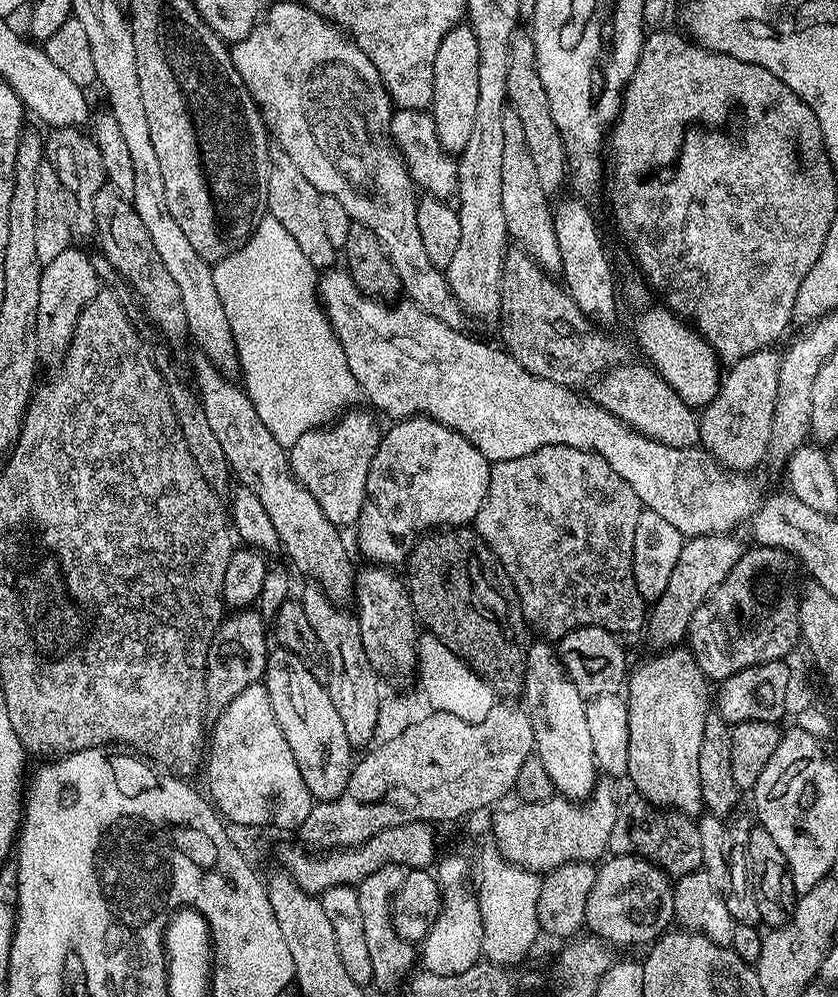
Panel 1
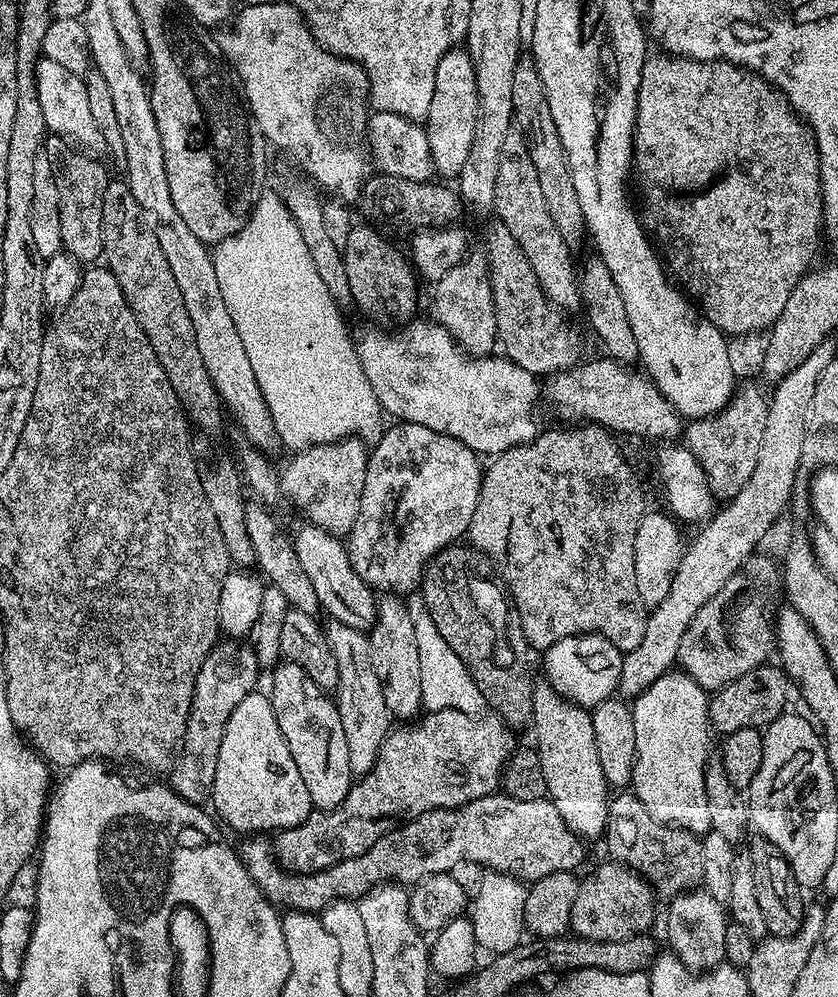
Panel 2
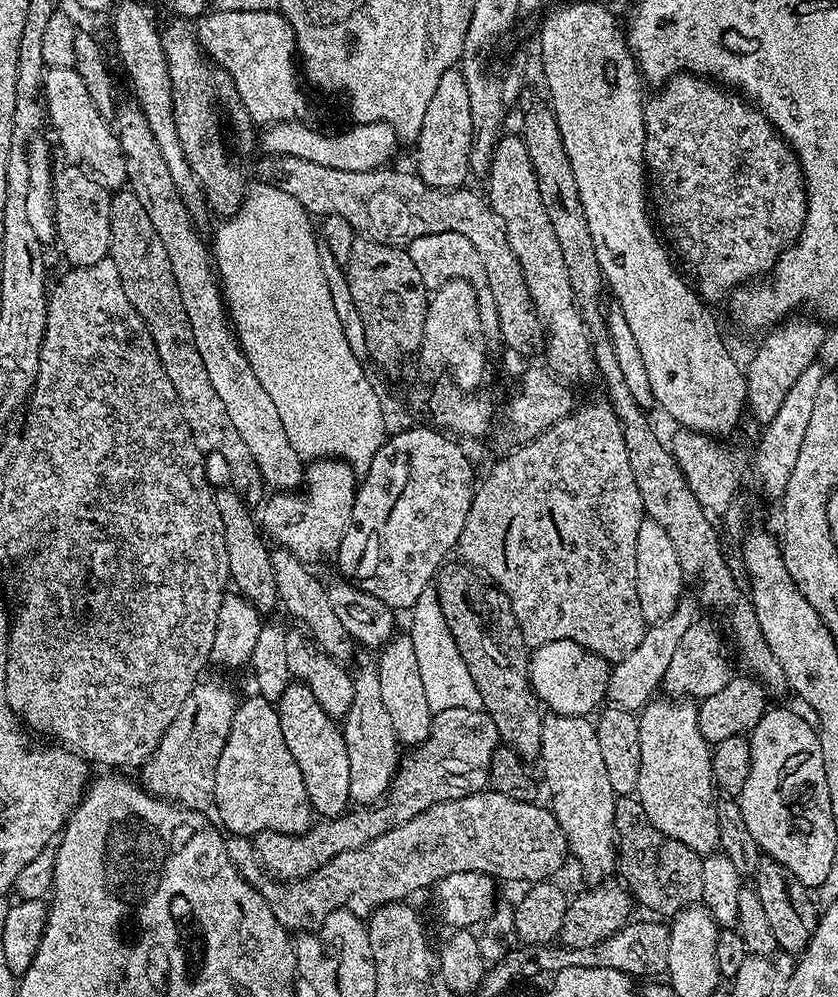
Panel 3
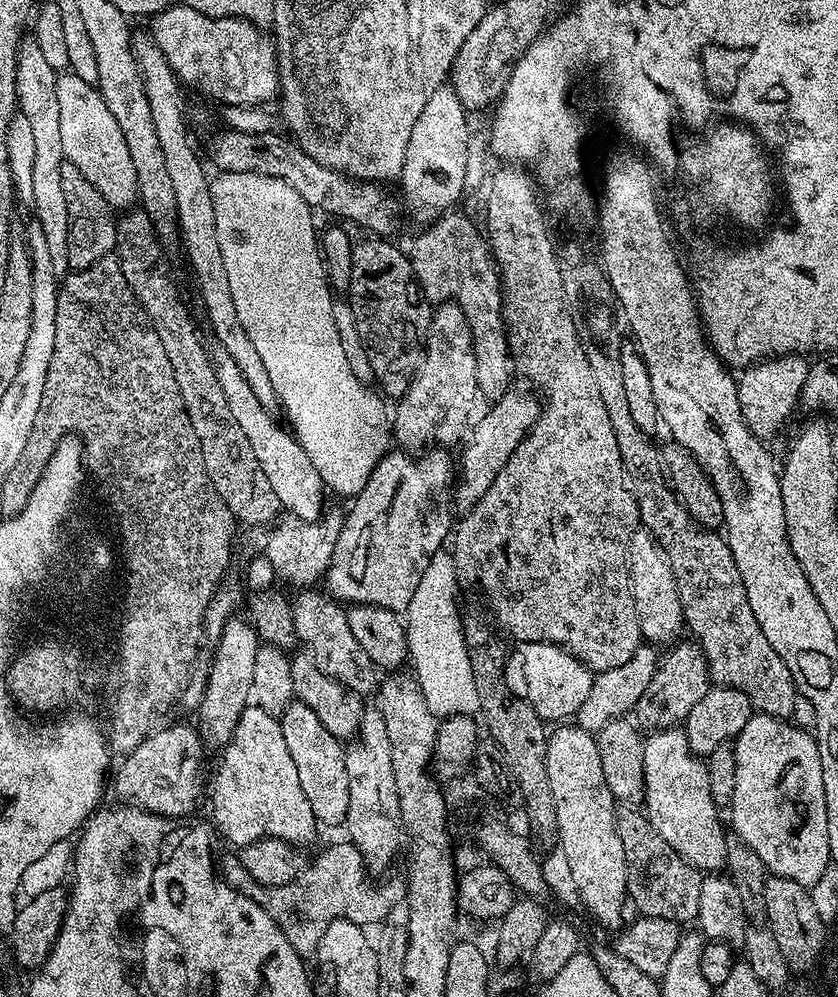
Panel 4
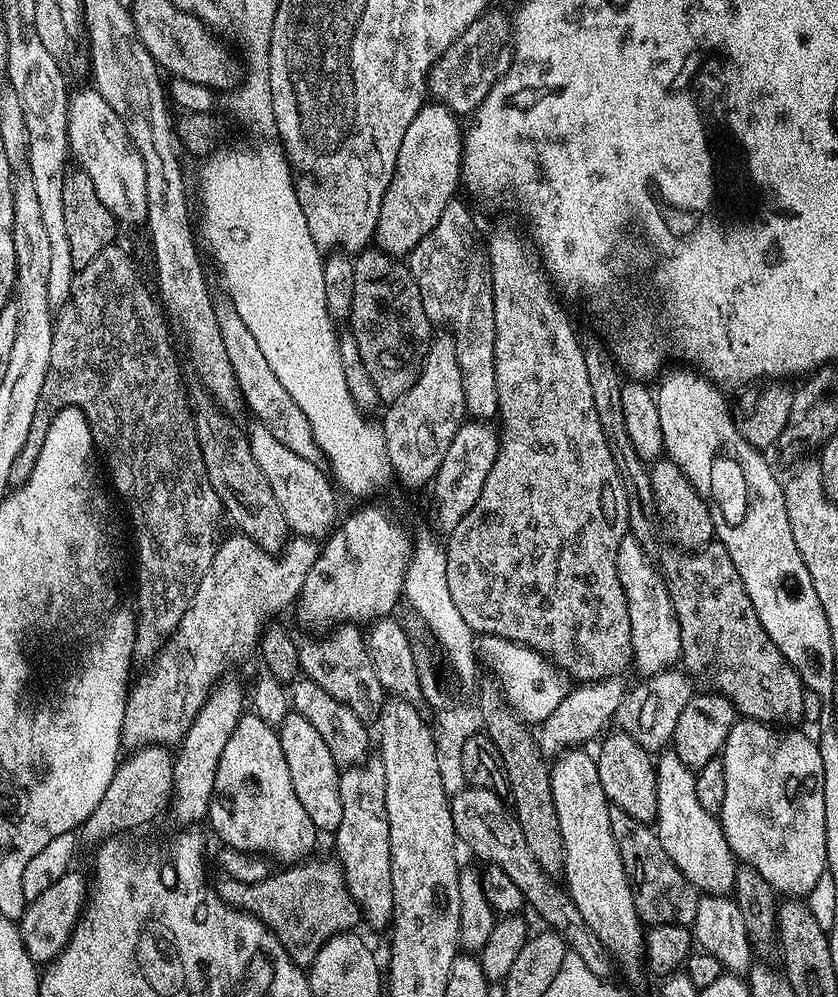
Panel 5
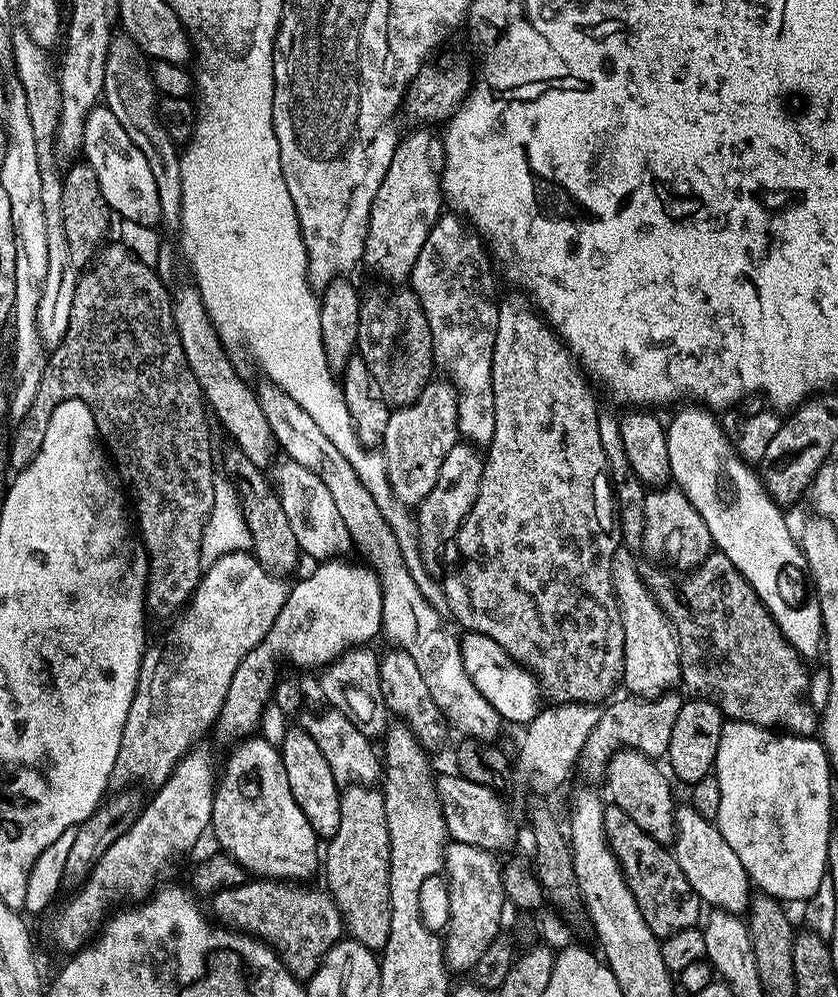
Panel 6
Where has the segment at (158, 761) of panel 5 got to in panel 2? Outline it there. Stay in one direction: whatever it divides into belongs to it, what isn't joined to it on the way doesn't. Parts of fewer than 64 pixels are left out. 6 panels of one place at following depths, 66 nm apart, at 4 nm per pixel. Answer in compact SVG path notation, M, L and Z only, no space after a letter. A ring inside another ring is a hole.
M221 639L212 647L210 654L206 654L194 682L183 751L170 765L170 786L186 802L204 806L211 801L214 770L218 770L218 749L222 747L222 734L226 734L226 722L230 722L234 706L238 706L238 702L242 702L242 698L246 698L251 692L257 691L259 684L256 683L259 682L260 675L262 669L256 650L243 639Z

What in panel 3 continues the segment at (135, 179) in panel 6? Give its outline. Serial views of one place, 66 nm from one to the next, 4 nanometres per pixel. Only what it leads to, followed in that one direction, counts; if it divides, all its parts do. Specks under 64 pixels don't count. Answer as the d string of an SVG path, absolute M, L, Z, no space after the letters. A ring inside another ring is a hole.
M48 68L44 73L42 98L46 103L46 120L60 139L60 148L65 152L67 163L83 168L89 176L100 180L109 190L121 189L128 178L125 168L125 154L120 137L111 123L98 114L97 107L90 99L90 93L75 68Z

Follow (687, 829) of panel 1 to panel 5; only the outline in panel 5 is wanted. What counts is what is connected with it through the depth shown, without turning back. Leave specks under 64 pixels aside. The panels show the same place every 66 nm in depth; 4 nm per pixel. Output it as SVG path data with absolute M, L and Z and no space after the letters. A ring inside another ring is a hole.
M610 807L610 830L620 842L622 862L626 866L634 906L638 910L641 921L648 926L691 925L692 919L698 914L701 893L686 878L686 874L682 874L682 870L674 866L670 854L662 850L662 842L656 837L655 831L638 818L630 818L626 810L614 807Z

